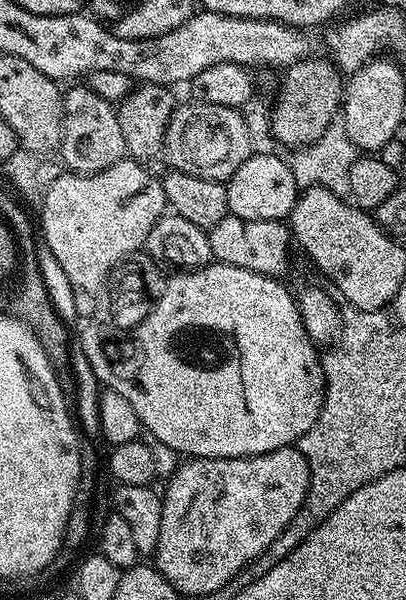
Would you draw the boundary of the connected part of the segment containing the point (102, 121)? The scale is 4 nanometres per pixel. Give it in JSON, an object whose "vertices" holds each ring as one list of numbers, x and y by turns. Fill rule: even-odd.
{"vertices":[[89,86,65,89,62,98,62,142,60,153,69,171,74,174,91,176,93,172,108,170,116,162,127,159,124,134,120,131,117,107,109,104]]}

